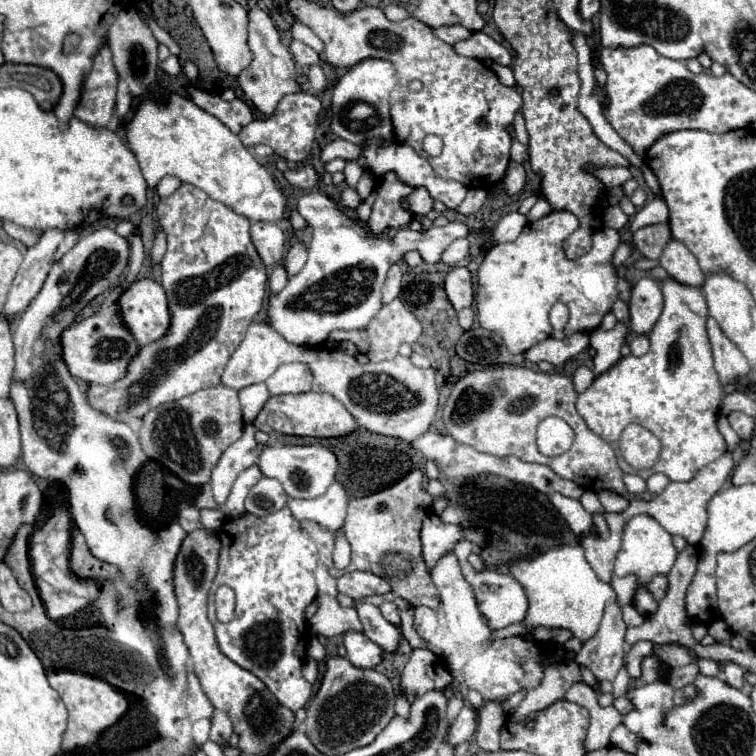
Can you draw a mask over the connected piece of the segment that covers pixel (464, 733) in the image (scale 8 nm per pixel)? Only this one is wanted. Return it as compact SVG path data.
M463 706L459 716L453 720L453 724L449 726L449 730L445 734L447 744L459 746L461 742L467 742L473 736L475 726L477 726L477 710L469 708L469 706Z

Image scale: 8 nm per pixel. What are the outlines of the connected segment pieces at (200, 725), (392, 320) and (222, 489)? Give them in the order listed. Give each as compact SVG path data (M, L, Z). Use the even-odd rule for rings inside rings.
M197 720L195 722L195 726L193 726L193 740L195 740L195 744L197 746L201 746L205 740L207 740L207 736L209 736L209 720Z
M393 300L391 304L383 305L377 310L377 314L371 318L371 328L367 330L351 330L351 332L331 332L329 338L335 340L335 342L341 342L341 340L351 340L361 354L367 354L367 358L371 362L381 362L381 360L389 360L393 356L397 356L397 350L403 342L407 344L413 344L419 334L421 334L421 324L419 320L399 302L399 300Z
M245 424L243 428L243 436L233 442L219 458L217 466L213 468L213 474L211 474L211 488L213 488L213 496L215 496L215 502L221 506L225 504L229 492L231 492L231 486L235 482L235 478L249 466L253 466L259 458L259 452L263 450L265 446L259 444L255 440L255 428L253 424Z

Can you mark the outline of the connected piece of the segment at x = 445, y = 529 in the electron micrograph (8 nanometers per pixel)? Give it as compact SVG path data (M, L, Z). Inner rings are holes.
M425 516L421 526L421 544L423 544L423 560L427 568L433 568L433 564L459 540L471 540L475 544L485 544L485 532L477 532L475 528L459 528L453 524L441 522L439 516Z

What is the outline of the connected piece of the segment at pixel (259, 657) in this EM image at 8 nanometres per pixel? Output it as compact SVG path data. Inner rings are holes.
M287 506L277 510L277 512L267 514L263 518L253 516L253 514L229 518L217 530L217 536L221 540L219 572L217 572L217 578L213 580L213 586L209 592L209 620L215 628L217 644L229 660L233 660L241 668L253 672L273 692L273 696L277 698L277 702L281 706L295 712L295 710L303 708L307 704L307 700L311 698L311 684L301 674L303 660L305 660L305 646L307 646L305 608L317 596L315 572L317 572L319 564L325 566L330 574L331 570L327 564L321 562L319 546L309 538L309 534L305 530L301 530L299 520L291 514L291 510ZM223 584L233 588L235 598L237 598L235 618L227 624L221 624L215 616L215 590Z

